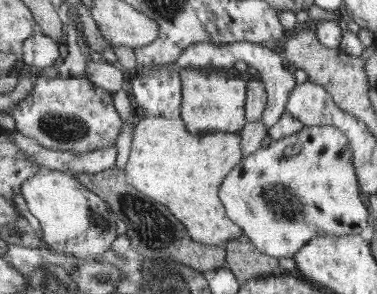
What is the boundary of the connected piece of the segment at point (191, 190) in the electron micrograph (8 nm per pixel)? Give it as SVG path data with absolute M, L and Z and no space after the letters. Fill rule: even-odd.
M140 115L138 124L133 129L131 150L126 164L129 181L151 199L166 205L185 225L190 236L203 245L217 245L237 239L244 233L242 226L237 225L229 216L226 206L220 197L220 189L226 177L236 165L242 163L242 137L239 133L215 132L210 134L191 133L181 117Z

